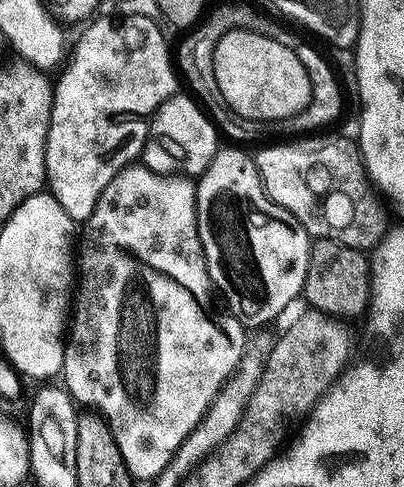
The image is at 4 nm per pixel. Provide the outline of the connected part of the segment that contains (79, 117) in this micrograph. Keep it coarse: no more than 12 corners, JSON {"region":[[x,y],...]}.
{"region":[[96,20],[55,80],[48,191],[88,220],[178,91],[160,23]]}

